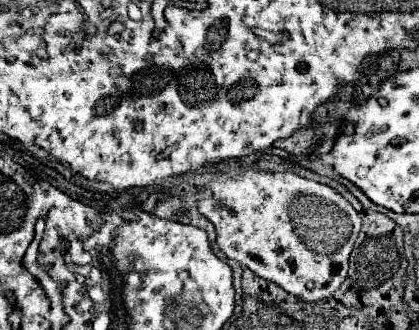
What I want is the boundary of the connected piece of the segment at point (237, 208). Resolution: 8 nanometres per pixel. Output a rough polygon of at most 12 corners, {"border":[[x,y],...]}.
{"border":[[293,171],[199,189],[217,245],[312,303],[361,217]]}

